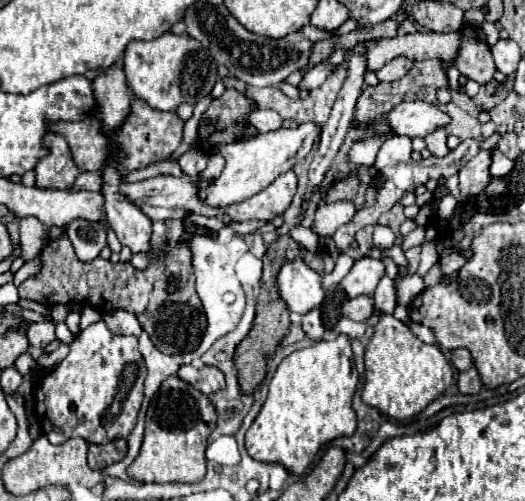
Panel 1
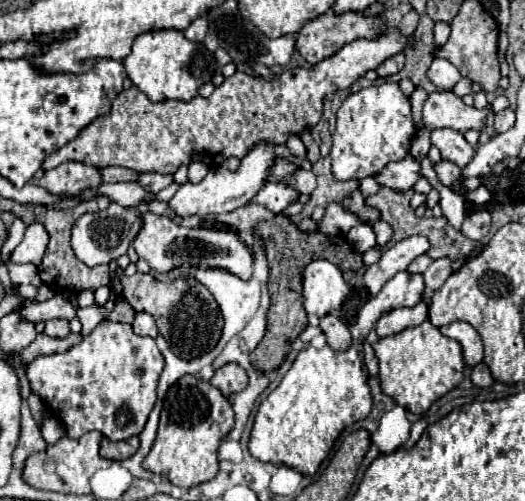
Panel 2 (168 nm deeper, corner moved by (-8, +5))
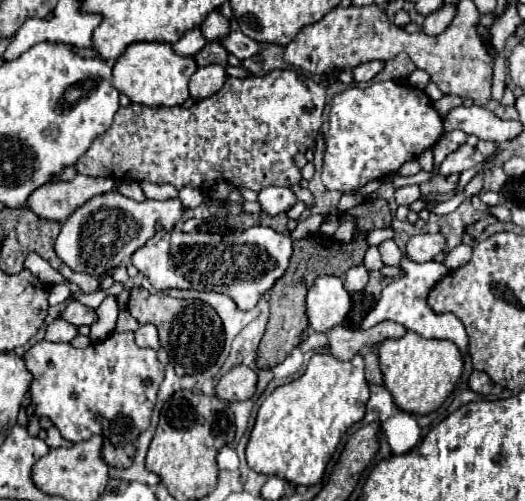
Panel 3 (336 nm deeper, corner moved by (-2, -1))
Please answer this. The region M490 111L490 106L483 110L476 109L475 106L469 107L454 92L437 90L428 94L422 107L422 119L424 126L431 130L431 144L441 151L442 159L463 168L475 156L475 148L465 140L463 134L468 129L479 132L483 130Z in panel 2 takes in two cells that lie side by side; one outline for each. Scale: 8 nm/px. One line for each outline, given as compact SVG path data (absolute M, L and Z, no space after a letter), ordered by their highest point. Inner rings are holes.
M437 90L428 94L422 107L422 119L424 126L431 131L451 128L464 134L468 129L483 130L490 111L490 106L483 110L469 107L454 92Z
M443 128L431 131L431 144L441 151L442 159L463 168L475 156L475 148L455 129Z

